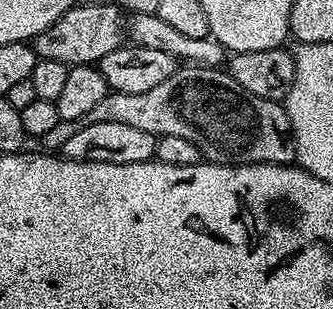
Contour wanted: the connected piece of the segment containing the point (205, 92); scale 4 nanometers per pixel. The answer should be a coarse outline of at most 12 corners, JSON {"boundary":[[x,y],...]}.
{"boundary":[[183,65],[85,119],[184,136],[221,166],[296,158],[285,105]]}

